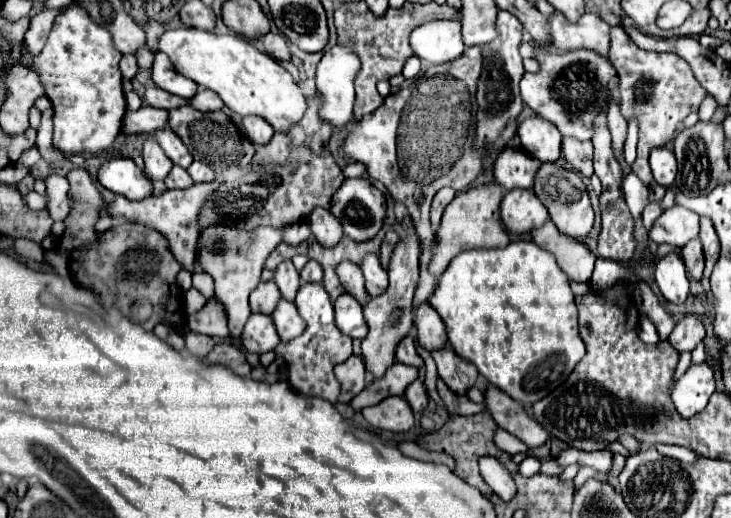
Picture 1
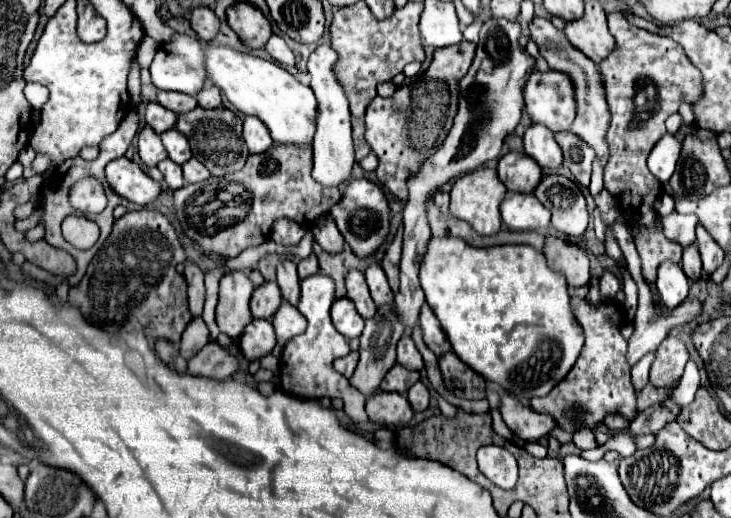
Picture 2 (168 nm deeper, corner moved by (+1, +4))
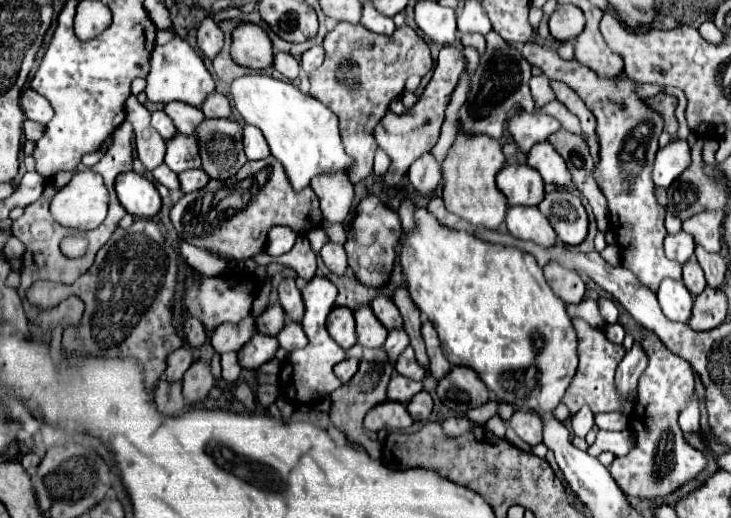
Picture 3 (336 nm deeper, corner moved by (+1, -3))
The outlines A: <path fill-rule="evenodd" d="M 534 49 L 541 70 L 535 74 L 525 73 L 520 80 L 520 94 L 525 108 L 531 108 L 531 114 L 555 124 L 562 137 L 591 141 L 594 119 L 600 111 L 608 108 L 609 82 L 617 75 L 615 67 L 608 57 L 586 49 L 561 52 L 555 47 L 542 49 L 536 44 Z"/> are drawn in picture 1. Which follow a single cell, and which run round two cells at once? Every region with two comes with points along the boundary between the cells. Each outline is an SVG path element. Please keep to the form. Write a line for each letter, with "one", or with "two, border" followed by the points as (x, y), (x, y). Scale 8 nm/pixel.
A: one

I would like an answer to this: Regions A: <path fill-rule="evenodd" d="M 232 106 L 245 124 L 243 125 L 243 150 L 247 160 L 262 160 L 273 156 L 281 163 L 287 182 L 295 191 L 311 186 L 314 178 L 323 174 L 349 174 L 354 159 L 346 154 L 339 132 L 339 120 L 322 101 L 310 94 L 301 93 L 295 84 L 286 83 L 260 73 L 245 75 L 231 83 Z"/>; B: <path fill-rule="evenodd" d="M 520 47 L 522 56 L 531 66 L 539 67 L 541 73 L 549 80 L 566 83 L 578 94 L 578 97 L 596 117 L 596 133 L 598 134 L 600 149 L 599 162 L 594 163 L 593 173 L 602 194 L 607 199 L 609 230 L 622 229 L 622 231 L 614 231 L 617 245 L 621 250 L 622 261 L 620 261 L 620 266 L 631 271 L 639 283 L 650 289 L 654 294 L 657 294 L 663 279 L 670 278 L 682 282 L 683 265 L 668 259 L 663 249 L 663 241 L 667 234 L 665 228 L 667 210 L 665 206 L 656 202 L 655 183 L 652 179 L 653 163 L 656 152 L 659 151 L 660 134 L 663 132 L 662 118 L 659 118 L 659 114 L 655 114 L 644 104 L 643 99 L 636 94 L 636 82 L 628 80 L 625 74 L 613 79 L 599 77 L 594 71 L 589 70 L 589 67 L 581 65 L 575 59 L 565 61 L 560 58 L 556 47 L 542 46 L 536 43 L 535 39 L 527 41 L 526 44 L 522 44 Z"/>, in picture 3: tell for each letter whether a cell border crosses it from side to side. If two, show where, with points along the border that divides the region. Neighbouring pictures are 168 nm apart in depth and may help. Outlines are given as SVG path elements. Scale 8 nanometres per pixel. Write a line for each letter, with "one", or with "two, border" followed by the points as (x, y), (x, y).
A: two, border (245, 124), (252, 124), (261, 132), (267, 142), (271, 155)
B: one

